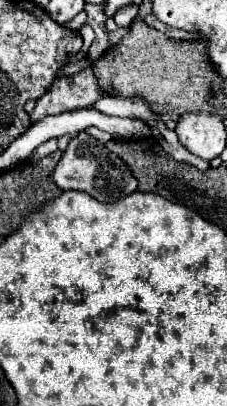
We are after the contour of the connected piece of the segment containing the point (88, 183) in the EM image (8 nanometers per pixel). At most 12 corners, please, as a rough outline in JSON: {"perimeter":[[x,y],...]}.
{"perimeter":[[86,132],[70,140],[52,178],[100,202],[138,186],[130,168]]}

